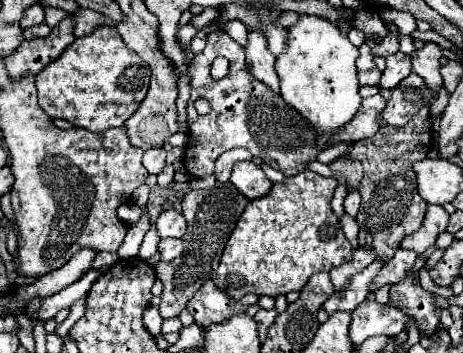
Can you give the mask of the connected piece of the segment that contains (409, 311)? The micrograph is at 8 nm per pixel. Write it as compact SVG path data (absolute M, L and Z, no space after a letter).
M411 273L407 279L391 287L387 305L399 309L405 319L415 319L421 337L431 335L439 327L439 307L433 305L431 293L419 285L417 273Z

